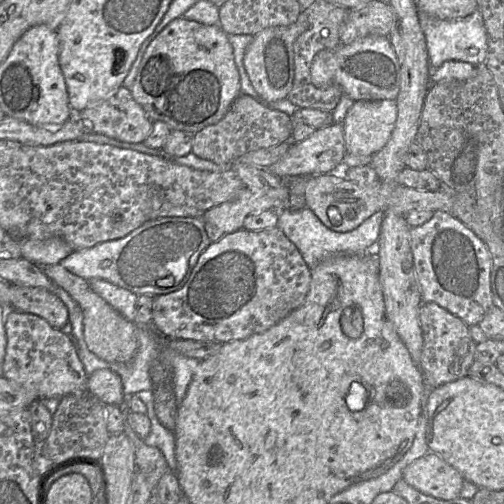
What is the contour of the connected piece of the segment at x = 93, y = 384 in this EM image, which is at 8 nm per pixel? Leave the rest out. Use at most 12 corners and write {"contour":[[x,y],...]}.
{"contour":[[110,369],[87,377],[87,390],[104,404],[123,406],[128,396]]}

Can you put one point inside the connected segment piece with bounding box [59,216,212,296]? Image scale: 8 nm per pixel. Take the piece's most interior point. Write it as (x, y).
(157, 258)

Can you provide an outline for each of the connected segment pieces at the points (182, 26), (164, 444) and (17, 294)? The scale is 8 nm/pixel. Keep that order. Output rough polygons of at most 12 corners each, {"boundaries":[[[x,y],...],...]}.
{"boundaries":[[[184,16],[146,49],[130,91],[195,134],[242,94],[228,34]],[[153,392],[135,395],[146,405],[151,424],[143,442],[158,448],[176,473],[175,435],[160,423]],[[10,284],[8,307],[59,330],[68,309],[53,290]]]}

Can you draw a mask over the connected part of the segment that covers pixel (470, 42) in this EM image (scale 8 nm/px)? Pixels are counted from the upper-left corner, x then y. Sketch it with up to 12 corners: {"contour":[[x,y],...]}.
{"contour":[[479,9],[455,20],[418,11],[430,70],[448,60],[484,63]]}

